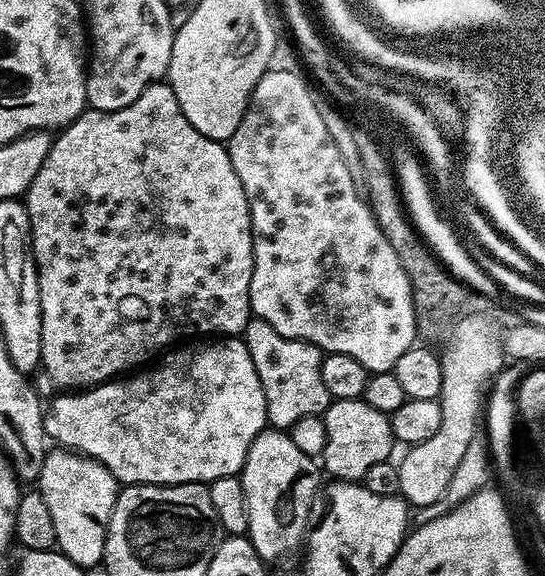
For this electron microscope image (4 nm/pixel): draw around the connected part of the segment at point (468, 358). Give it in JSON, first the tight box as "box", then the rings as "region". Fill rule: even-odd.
{"box":[398,316,506,507],"region":[[[461,316],[456,326],[448,333],[448,342],[444,345],[444,353],[439,354],[440,358],[440,395],[439,403],[442,411],[442,427],[426,439],[426,443],[418,443],[407,450],[404,458],[398,461],[400,470],[398,471],[398,483],[400,484],[399,496],[407,501],[409,506],[423,507],[438,503],[450,487],[450,478],[458,468],[458,462],[462,460],[462,455],[466,451],[466,446],[470,439],[478,435],[478,426],[482,421],[482,410],[486,405],[486,398],[492,388],[493,381],[499,375],[500,370],[506,365],[506,349],[502,344],[502,333],[496,330],[496,321],[492,317],[464,317]]]}

